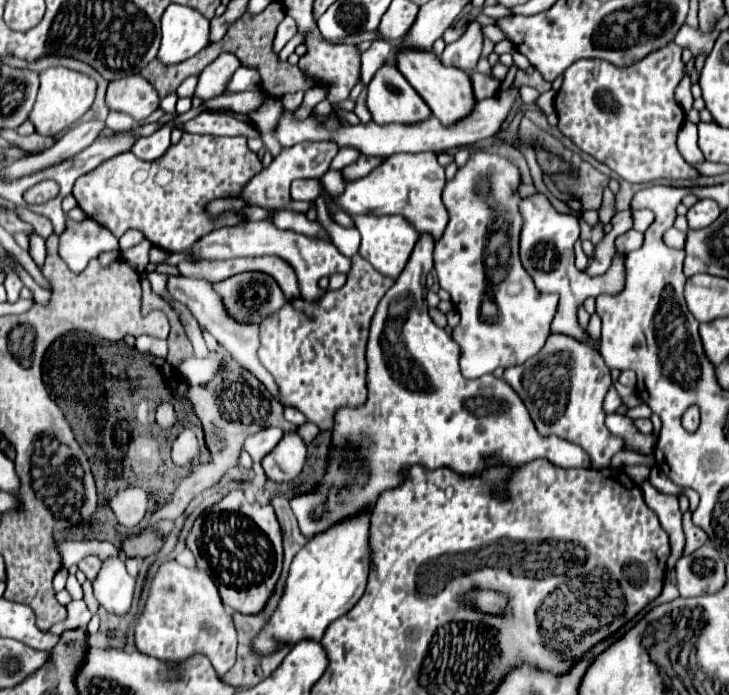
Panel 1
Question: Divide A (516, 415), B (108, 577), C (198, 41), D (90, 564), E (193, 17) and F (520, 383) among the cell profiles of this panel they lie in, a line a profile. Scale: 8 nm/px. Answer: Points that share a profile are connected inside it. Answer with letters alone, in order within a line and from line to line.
A
B
C E
D
F

